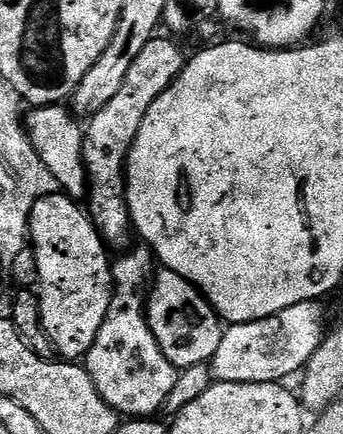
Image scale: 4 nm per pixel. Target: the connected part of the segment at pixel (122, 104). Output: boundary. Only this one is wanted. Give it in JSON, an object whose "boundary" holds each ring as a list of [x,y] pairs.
{"boundary":[[[160,40],[149,42],[131,68],[125,89],[118,92],[115,100],[111,100],[111,104],[104,106],[98,114],[92,115],[90,122],[93,123],[89,126],[89,134],[87,133],[83,161],[87,167],[88,185],[92,189],[94,186],[103,197],[117,198],[120,194],[122,197],[123,171],[126,169],[139,132],[145,127],[154,107],[174,89],[186,65],[187,58],[181,55],[181,50],[175,43]]]}

